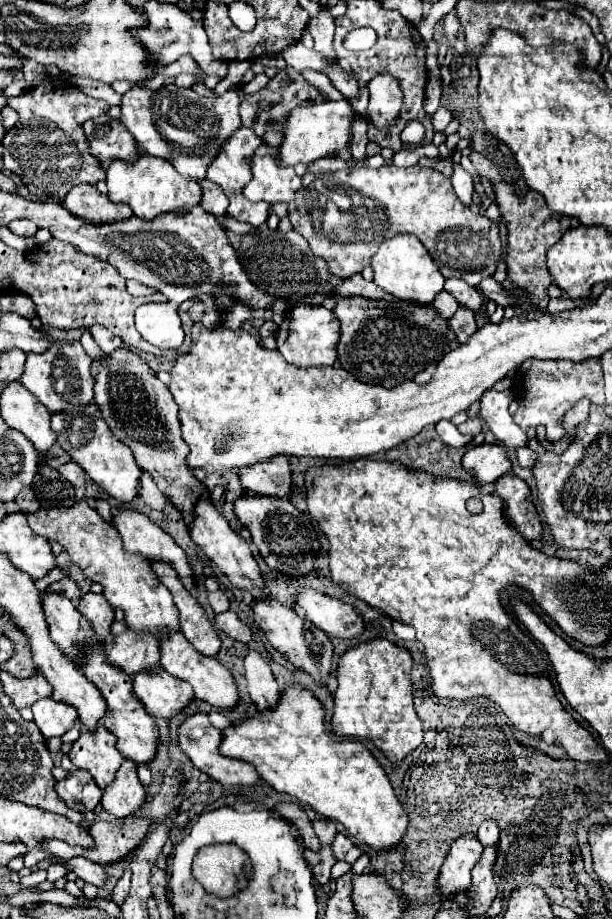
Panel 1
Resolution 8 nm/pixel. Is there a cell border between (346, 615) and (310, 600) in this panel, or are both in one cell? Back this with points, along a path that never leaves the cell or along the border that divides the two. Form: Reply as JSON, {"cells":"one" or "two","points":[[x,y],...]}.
{"cells":"one","points":[[319,612]]}

